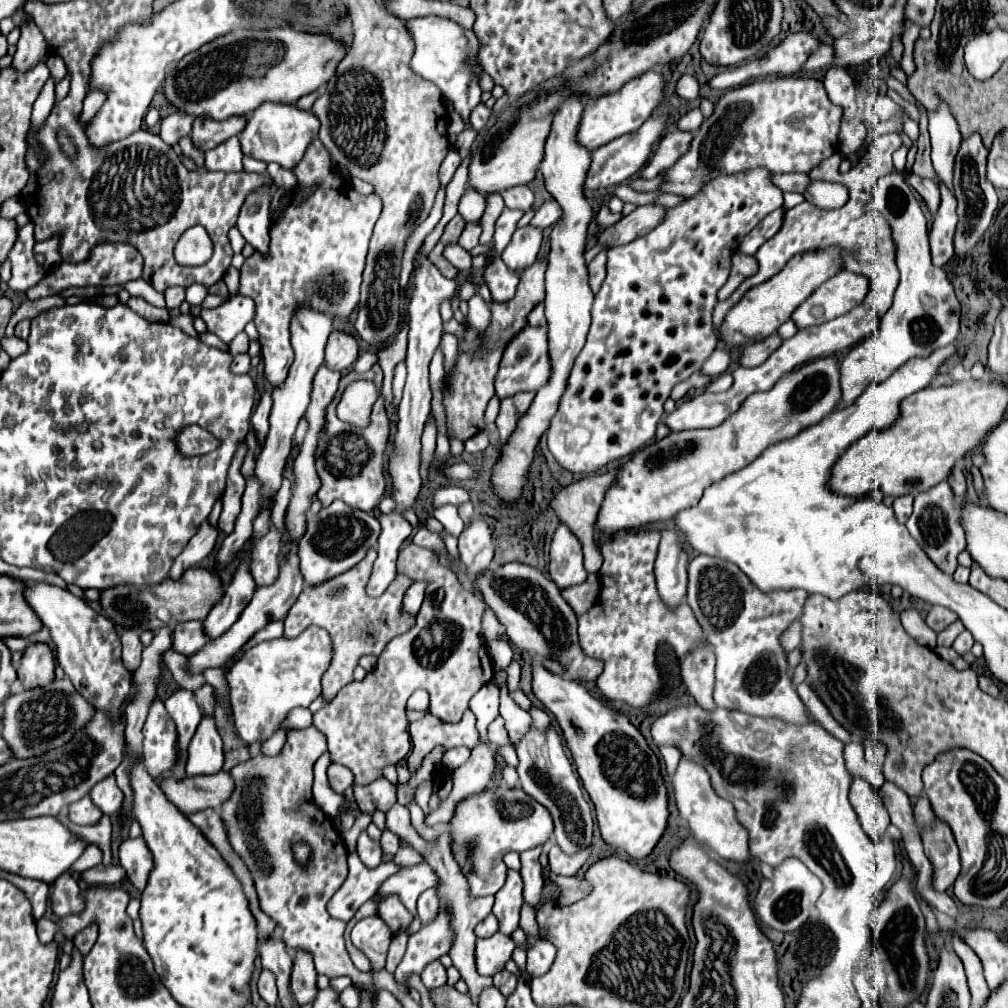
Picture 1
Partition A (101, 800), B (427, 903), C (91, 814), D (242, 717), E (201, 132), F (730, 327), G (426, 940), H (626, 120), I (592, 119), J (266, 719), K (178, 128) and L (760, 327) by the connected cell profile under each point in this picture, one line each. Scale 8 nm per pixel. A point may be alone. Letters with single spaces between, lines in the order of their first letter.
A
B
C
D J
E
F L
G
H I
K

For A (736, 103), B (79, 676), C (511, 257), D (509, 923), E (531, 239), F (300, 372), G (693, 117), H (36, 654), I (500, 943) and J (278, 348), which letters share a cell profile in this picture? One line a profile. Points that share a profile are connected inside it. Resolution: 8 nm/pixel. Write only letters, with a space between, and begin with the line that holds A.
A
B
C E
D
F
G
H
I
J

